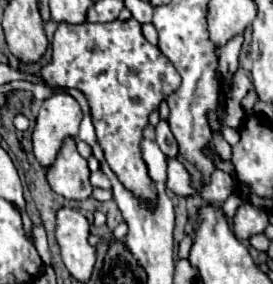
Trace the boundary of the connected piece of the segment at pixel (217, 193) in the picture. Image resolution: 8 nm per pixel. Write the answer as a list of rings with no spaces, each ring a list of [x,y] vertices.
[[[216,170],[210,178],[210,184],[202,188],[202,198],[210,204],[222,204],[236,190],[236,180],[232,174]]]

